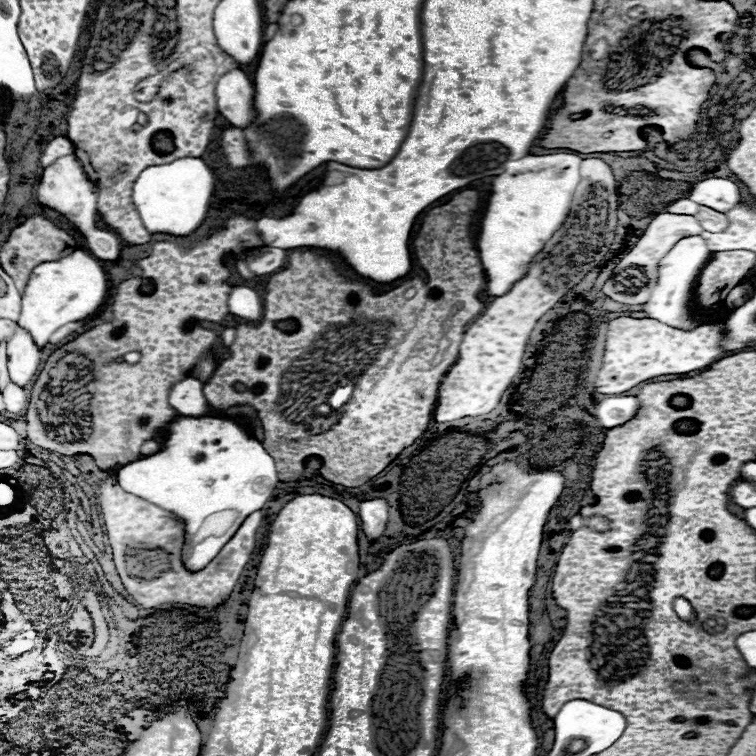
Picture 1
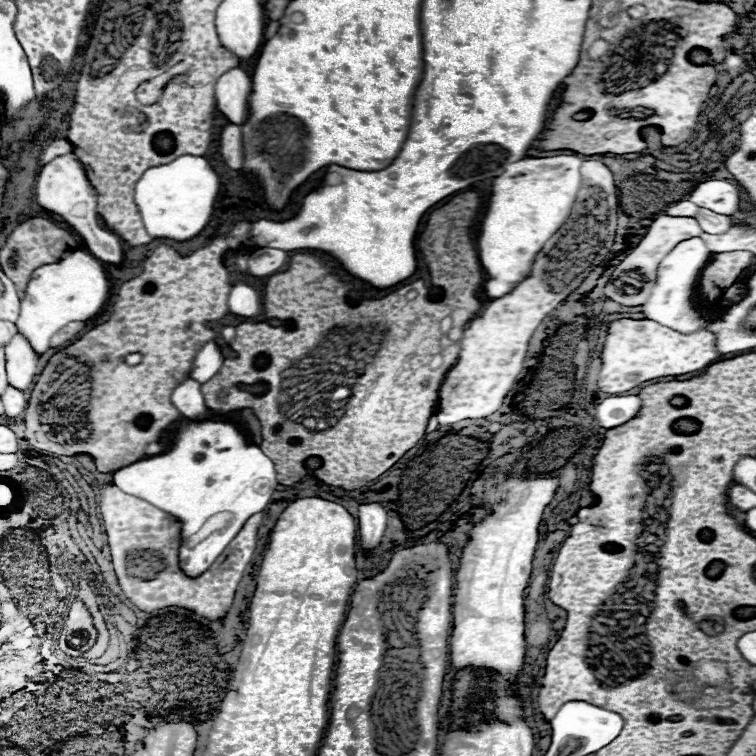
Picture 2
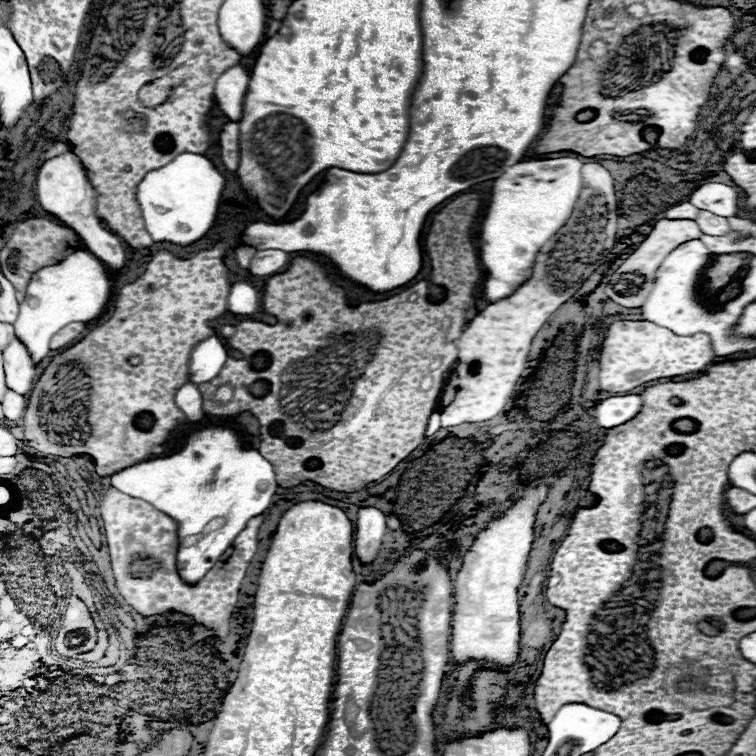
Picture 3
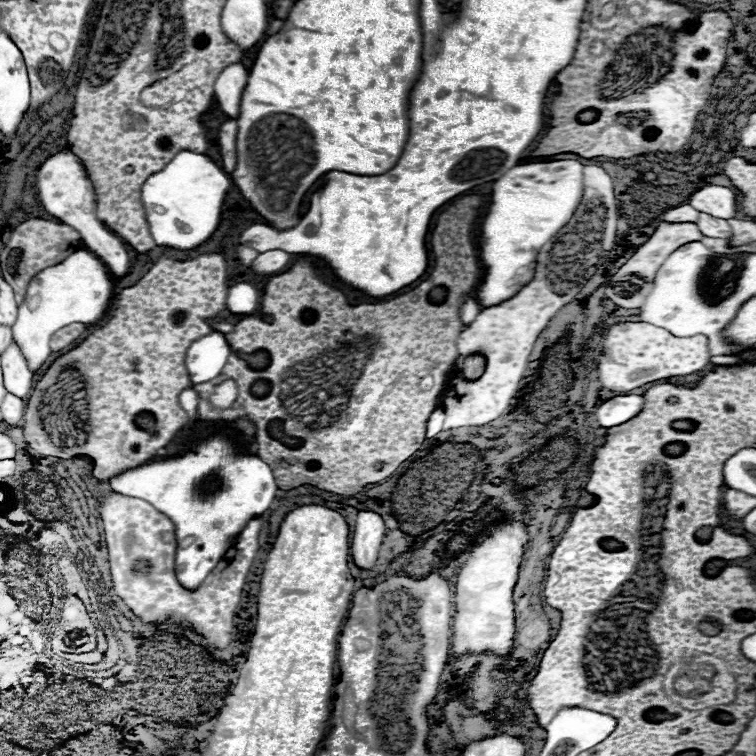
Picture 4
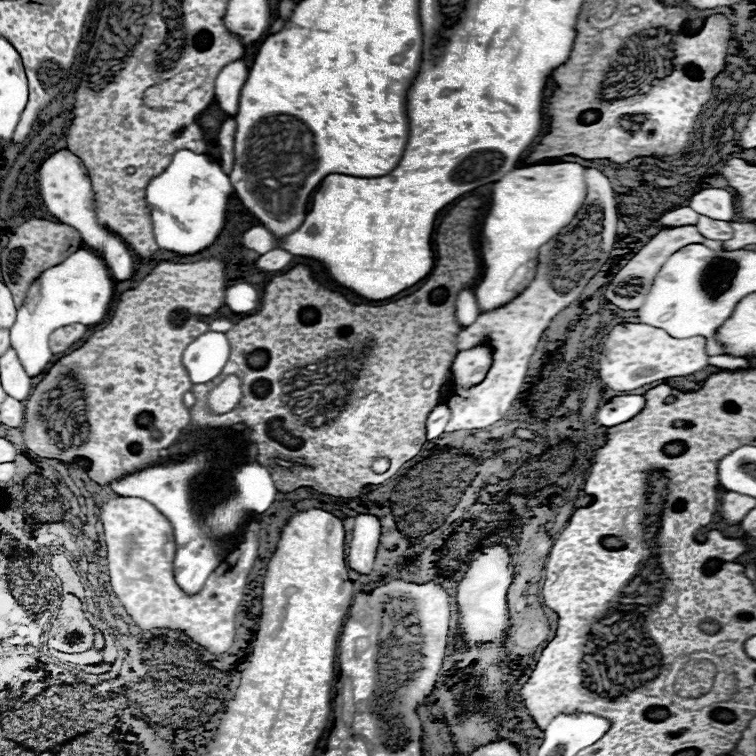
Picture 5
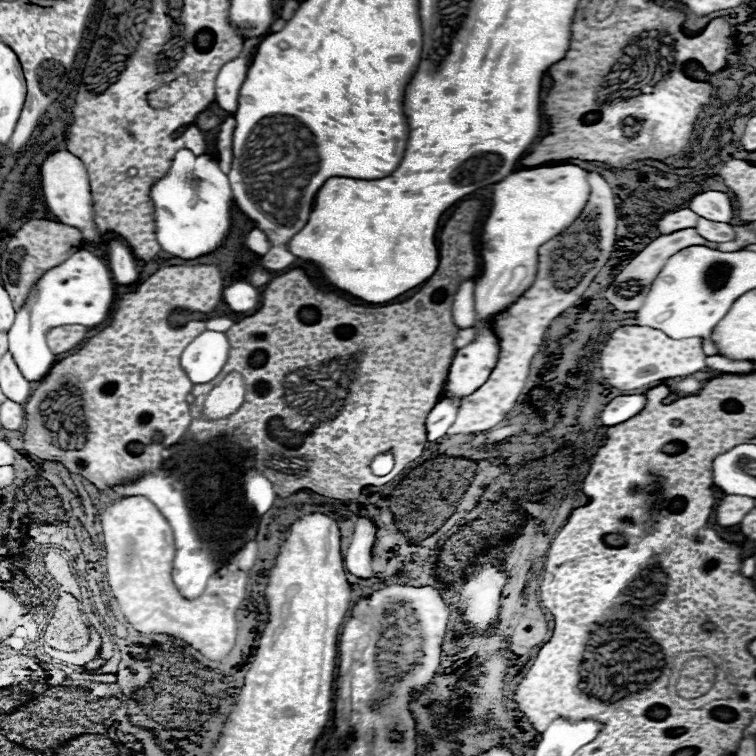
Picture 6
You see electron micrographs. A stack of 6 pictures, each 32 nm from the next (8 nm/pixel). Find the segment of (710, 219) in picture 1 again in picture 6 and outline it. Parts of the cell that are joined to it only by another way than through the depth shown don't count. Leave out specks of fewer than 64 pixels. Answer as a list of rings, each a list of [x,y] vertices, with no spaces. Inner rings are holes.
[[[702,218],[696,224],[696,232],[710,242],[730,242],[730,240],[734,240],[734,228],[730,224],[718,224],[718,222],[702,220]]]

